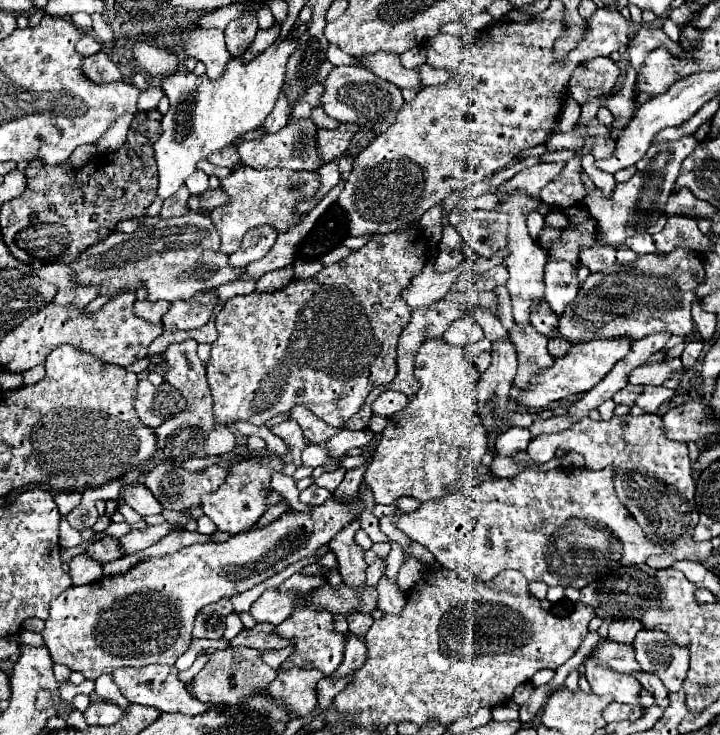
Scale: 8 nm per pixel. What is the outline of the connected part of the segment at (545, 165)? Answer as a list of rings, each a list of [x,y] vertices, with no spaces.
[[[540,162],[540,164],[532,166],[532,168],[526,168],[522,172],[518,172],[514,178],[504,182],[500,186],[500,190],[496,190],[496,192],[500,192],[502,196],[508,196],[512,188],[522,188],[530,196],[540,200],[540,190],[548,182],[552,182],[560,174],[562,168],[564,168],[564,162]]]

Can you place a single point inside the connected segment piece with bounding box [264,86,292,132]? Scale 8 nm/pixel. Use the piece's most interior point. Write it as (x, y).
(279, 116)

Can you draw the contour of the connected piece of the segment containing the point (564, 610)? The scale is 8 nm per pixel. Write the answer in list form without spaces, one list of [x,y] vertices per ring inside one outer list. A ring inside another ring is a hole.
[[[562,598],[560,602],[552,604],[552,608],[550,608],[548,612],[552,612],[552,614],[554,614],[554,616],[558,616],[558,618],[566,618],[566,616],[570,616],[570,614],[574,612],[576,604],[578,604],[578,602],[570,602],[570,600]]]

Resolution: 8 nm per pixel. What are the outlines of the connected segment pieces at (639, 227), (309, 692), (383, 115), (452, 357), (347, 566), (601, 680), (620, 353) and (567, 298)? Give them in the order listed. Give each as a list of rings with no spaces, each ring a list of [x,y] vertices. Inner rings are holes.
[[[686,136],[680,140],[666,140],[656,142],[648,148],[648,152],[638,160],[636,174],[626,184],[616,184],[614,196],[604,198],[600,190],[592,194],[592,198],[584,198],[582,204],[588,208],[590,216],[598,220],[600,230],[604,232],[602,242],[606,244],[624,244],[624,240],[636,232],[644,232],[648,228],[648,222],[656,222],[658,216],[664,214],[666,200],[670,196],[670,190],[674,190],[674,182],[680,174],[682,160],[694,150],[698,140],[694,136]]]
[[[278,668],[278,676],[270,682],[270,694],[284,702],[294,716],[308,716],[316,706],[316,684],[322,678],[318,670]]]
[[[334,66],[324,80],[324,92],[320,96],[322,108],[328,116],[336,118],[338,122],[354,122],[360,124],[364,130],[372,134],[382,134],[390,128],[396,120],[398,110],[404,104],[400,88],[376,78],[372,72],[358,68],[358,66]]]
[[[430,338],[422,342],[414,366],[416,366],[414,376],[420,380],[420,390],[404,410],[388,418],[388,426],[382,432],[382,440],[364,476],[364,480],[374,492],[376,504],[394,504],[394,500],[402,496],[412,496],[420,502],[440,498],[448,494],[446,484],[454,484],[458,478],[478,476],[476,468],[480,466],[480,458],[488,450],[486,430],[476,414],[476,404],[478,404],[476,386],[480,374],[476,372],[478,368],[474,368],[468,350],[462,346],[450,346],[442,338]]]
[[[358,520],[350,522],[328,544],[338,558],[342,580],[354,588],[362,588],[366,580],[366,562],[362,556],[364,550],[354,542],[354,534],[358,528],[360,528]]]
[[[590,658],[584,662],[584,668],[584,676],[596,694],[612,694],[618,702],[638,704],[638,692],[642,686],[634,676],[614,672],[612,668],[606,668],[606,664],[594,664]]]
[[[628,338],[592,340],[592,342],[584,342],[584,344],[574,344],[566,352],[566,356],[556,358],[554,364],[550,368],[546,368],[546,372],[540,372],[538,376],[532,376],[530,384],[518,394],[516,402],[520,406],[526,406],[526,408],[542,410],[554,400],[562,400],[562,398],[574,396],[574,394],[588,392],[614,368],[614,364],[618,360],[622,360],[630,352],[630,344],[632,344],[632,340],[628,340]]]
[[[546,260],[546,300],[554,314],[562,314],[566,304],[572,302],[580,290],[578,274],[572,264],[566,264],[566,260]]]

